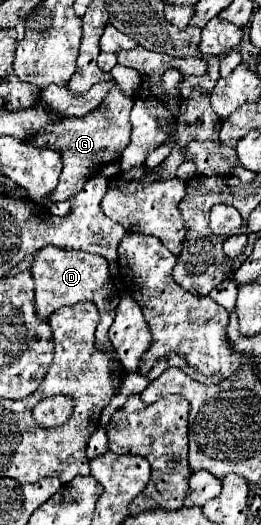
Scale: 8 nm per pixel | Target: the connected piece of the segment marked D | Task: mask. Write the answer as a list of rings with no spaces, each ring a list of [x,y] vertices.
[[[45,246],[43,250],[39,250],[31,266],[31,274],[35,278],[35,308],[39,318],[49,318],[49,314],[61,306],[71,306],[79,302],[95,302],[97,310],[101,312],[101,322],[95,332],[95,346],[99,350],[113,350],[107,338],[107,330],[113,324],[119,298],[117,298],[117,290],[115,290],[107,264],[109,262],[105,258],[99,258],[97,254],[81,252],[81,250],[65,250],[55,246]]]

